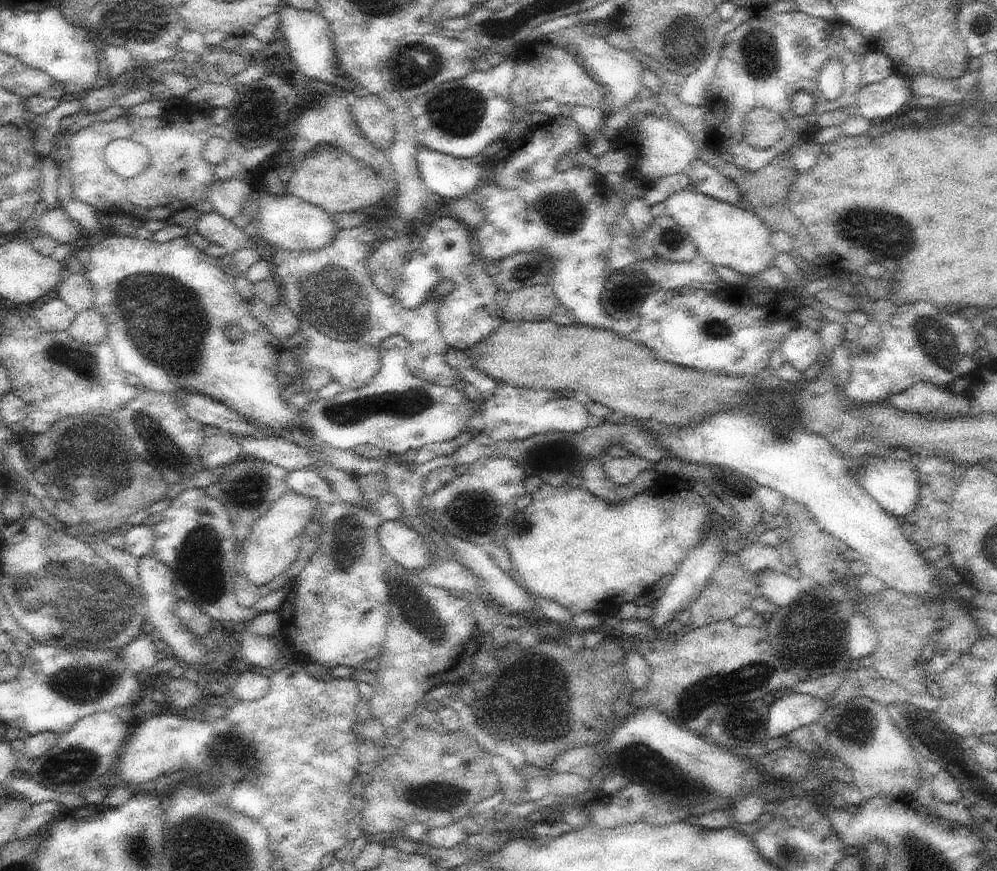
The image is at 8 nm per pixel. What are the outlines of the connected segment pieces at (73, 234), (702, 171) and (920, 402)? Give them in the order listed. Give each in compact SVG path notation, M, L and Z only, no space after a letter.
M62 206L45 211L40 218L33 219L32 222L36 222L36 226L40 226L40 231L44 235L52 235L52 238L56 238L65 251L66 246L82 240L80 236L85 234L78 221L73 220Z
M700 158L686 170L685 174L692 180L687 188L694 192L700 191L706 196L713 196L716 200L734 205L738 204L742 198L733 180L720 174L716 168L712 168Z
M918 382L912 388L889 396L886 404L898 410L914 414L934 414L938 418L954 418L958 414L970 414L970 398L957 395L950 388L942 388L934 383Z

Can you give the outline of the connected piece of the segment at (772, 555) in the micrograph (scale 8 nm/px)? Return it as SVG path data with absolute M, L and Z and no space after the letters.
M759 541L747 543L740 551L740 564L750 574L756 574L756 572L766 569L778 570L778 564L780 564L780 568L786 568L784 563L782 563L776 547L760 543Z

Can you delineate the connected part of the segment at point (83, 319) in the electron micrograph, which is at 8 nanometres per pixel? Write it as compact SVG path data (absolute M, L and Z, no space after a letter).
M92 307L76 314L68 328L68 334L82 344L100 344L107 339L108 324Z

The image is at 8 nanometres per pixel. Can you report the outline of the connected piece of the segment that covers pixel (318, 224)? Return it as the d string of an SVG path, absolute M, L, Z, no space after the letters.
M253 191L250 194L250 204L248 204L247 212L249 217L258 220L260 223L260 230L258 237L264 240L279 250L294 250L294 251L312 251L320 250L328 246L334 238L339 228L336 226L334 216L330 216L328 212L324 212L322 208L306 202L292 194L282 194L282 196L275 196L269 192Z

